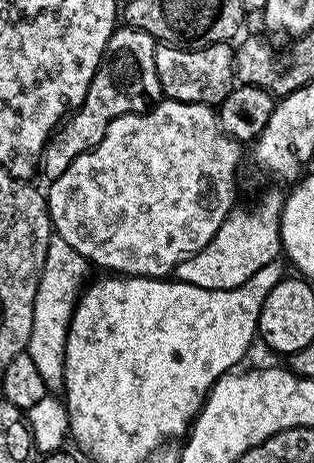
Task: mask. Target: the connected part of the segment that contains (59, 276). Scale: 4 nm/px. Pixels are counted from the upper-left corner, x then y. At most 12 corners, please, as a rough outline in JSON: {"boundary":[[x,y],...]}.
{"boundary":[[54,234],[26,351],[52,392],[64,390],[72,307],[88,259]]}

